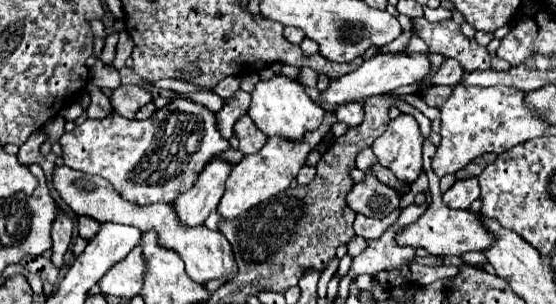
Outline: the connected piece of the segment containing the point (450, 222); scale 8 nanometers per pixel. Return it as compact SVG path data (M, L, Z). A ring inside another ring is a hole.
M428 138L425 139L422 149L423 170L428 176L429 191L432 197L432 203L430 207L426 209L426 213L406 225L404 229L400 229L396 233L396 243L398 245L410 245L414 249L418 247L424 247L428 253L432 255L462 255L466 251L484 251L488 249L488 245L494 241L492 235L482 227L480 219L472 213L472 211L454 211L454 209L448 209L442 201L442 193L440 191L440 178L433 172L431 163L434 155L436 154L437 147L430 142Z

